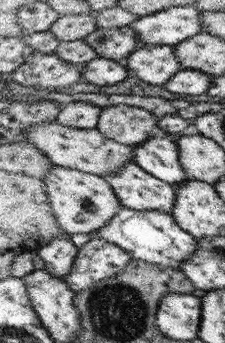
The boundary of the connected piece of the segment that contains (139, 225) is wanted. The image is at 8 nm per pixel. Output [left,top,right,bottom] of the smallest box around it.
[70,205,197,271]

